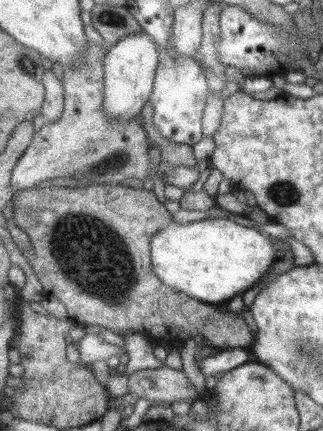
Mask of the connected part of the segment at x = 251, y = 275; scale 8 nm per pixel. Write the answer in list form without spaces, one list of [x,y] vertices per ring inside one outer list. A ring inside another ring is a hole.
[[[206,218],[187,224],[176,224],[172,220],[151,240],[151,263],[157,277],[170,288],[186,293],[203,303],[222,304],[264,280],[279,260],[275,251],[273,238],[256,228],[240,225],[229,218]]]

